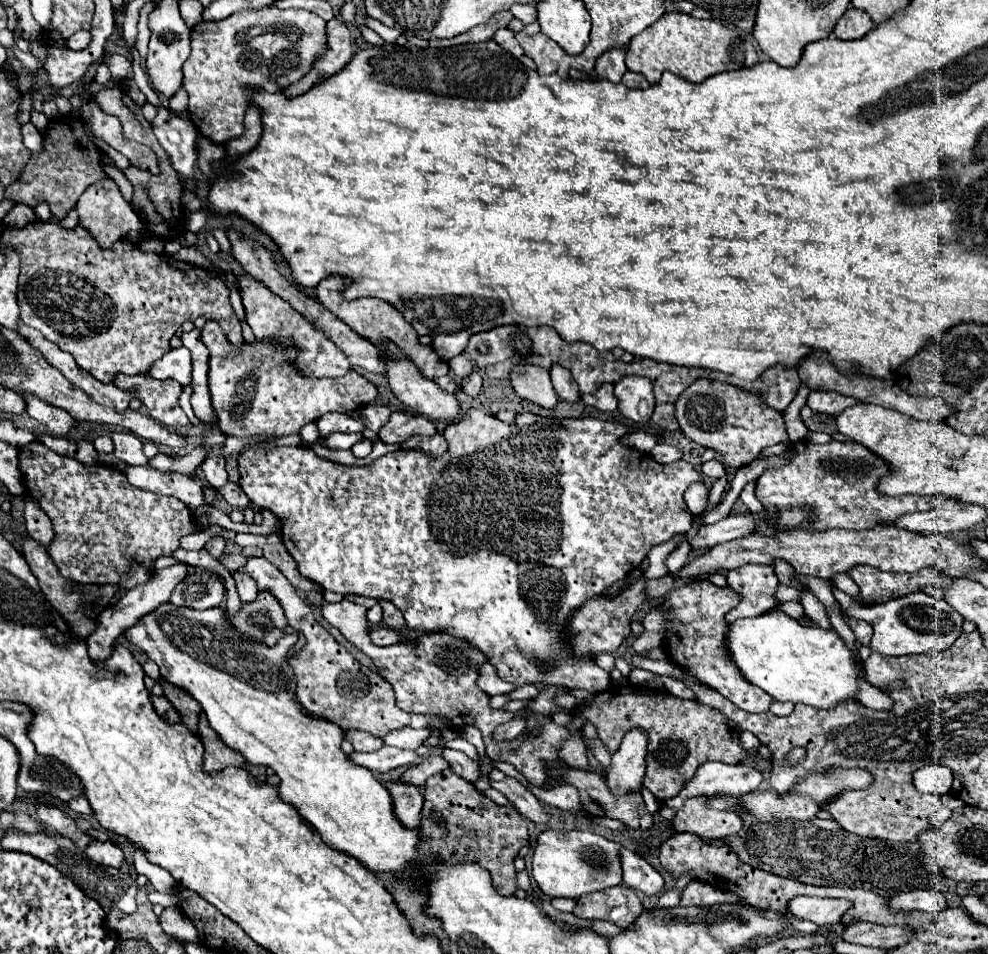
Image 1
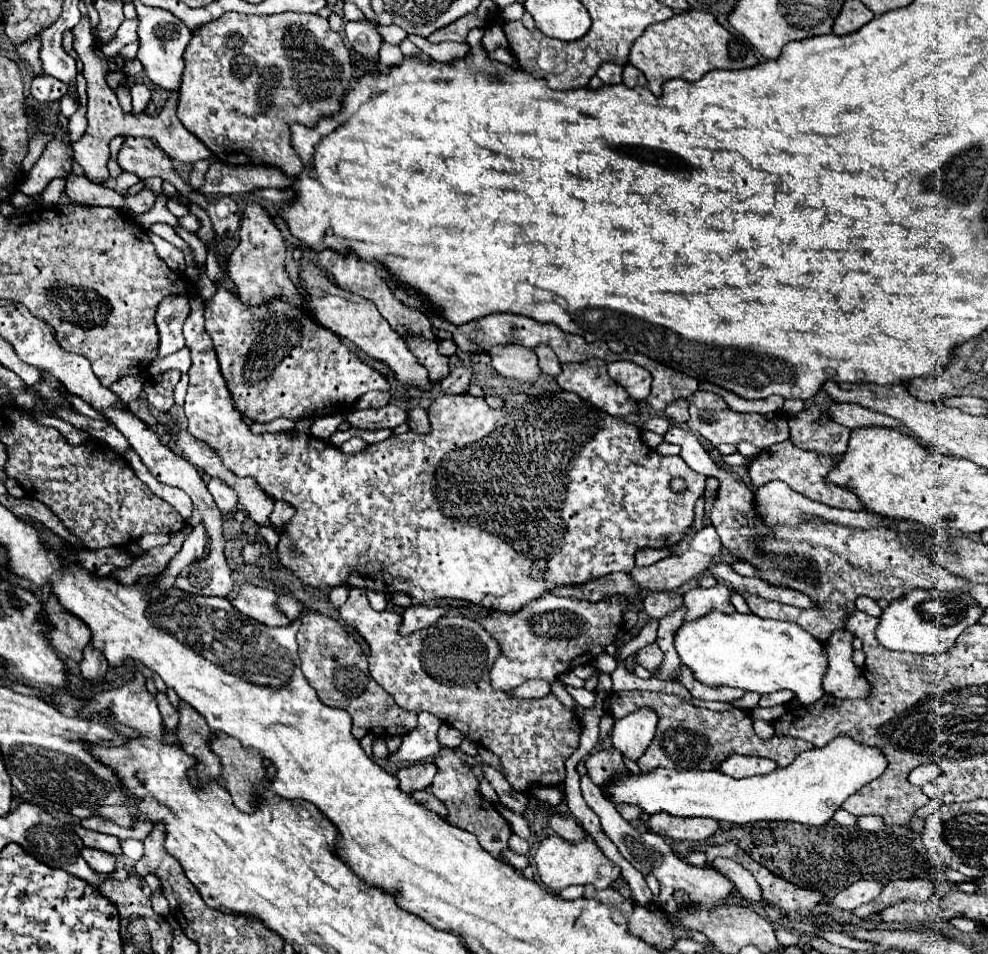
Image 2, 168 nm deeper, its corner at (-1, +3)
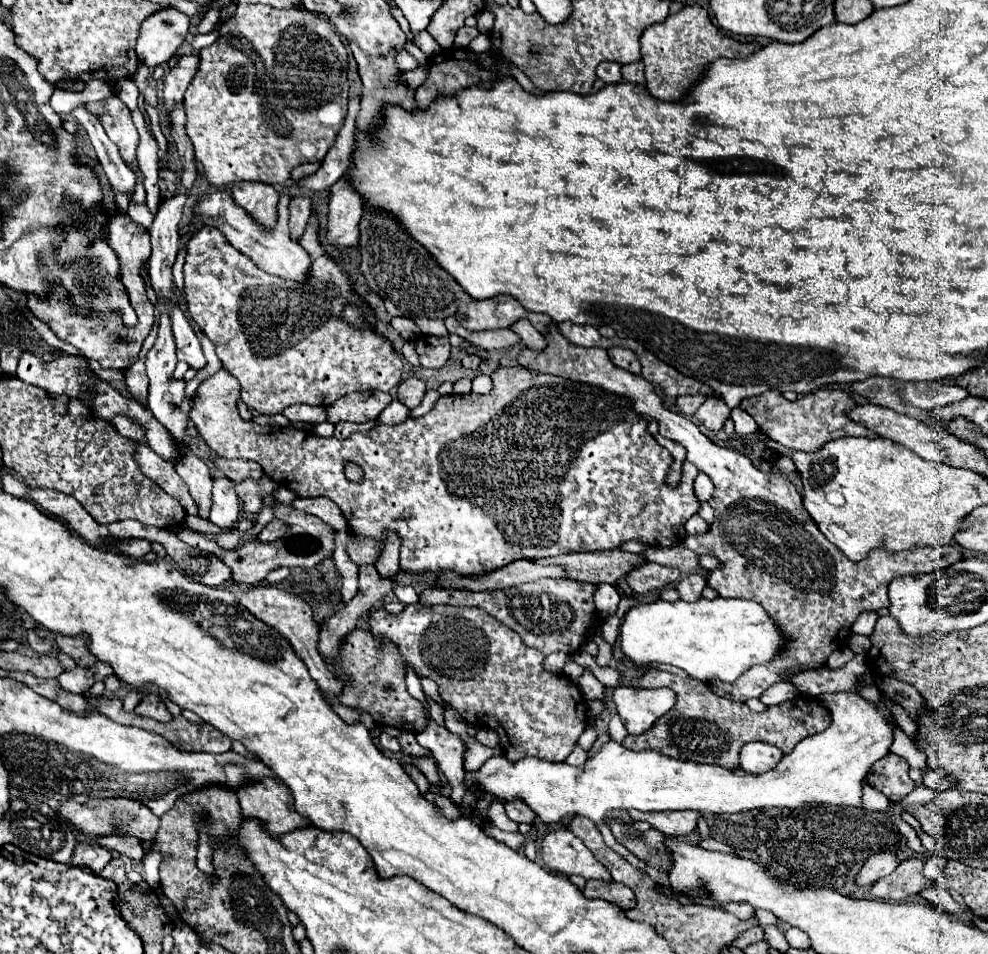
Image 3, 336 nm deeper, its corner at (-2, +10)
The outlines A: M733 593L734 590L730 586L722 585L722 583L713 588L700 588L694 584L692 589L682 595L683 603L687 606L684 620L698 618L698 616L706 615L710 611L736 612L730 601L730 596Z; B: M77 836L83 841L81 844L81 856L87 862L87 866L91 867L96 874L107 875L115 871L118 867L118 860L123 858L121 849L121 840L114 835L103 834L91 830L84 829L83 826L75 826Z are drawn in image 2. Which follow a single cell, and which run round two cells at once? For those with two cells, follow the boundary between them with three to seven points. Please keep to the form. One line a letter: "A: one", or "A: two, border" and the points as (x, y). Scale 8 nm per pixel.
A: one
B: two, border (81, 846), (84, 845), (110, 853), (117, 860)

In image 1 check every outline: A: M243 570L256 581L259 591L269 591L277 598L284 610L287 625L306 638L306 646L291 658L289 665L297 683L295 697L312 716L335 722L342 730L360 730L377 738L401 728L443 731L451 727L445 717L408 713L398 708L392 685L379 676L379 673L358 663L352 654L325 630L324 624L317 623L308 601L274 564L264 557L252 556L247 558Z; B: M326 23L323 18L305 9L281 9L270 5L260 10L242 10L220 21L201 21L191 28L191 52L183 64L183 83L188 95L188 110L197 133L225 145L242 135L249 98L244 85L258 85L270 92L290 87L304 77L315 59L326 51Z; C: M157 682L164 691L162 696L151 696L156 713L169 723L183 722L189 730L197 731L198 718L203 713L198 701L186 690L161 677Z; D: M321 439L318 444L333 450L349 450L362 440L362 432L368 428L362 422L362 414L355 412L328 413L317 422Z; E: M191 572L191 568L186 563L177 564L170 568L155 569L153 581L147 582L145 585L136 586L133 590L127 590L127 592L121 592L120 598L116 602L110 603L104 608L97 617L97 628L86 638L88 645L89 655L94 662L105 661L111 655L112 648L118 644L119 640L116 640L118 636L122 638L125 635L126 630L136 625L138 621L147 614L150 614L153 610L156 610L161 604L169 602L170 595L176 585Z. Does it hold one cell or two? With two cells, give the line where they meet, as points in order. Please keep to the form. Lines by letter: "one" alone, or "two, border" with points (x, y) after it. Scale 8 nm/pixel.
A: one
B: one
C: two, border (162, 695), (178, 712), (181, 720)
D: two, border (361, 433), (333, 431), (321, 438)
E: one

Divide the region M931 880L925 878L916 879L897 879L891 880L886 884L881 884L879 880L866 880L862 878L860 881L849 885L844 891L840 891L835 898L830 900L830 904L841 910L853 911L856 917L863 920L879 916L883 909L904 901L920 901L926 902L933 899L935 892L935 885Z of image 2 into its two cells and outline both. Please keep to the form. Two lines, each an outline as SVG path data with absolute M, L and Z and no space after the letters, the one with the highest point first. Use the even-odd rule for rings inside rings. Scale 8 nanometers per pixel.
M862 878L846 887L844 891L840 891L829 903L841 910L854 911L860 905L870 903L878 897L883 887L884 884L881 884L879 880Z
M925 878L891 880L884 884L878 897L870 903L860 905L853 913L856 917L866 920L873 918L870 916L873 913L879 916L883 909L896 903L909 900L926 902L934 897L935 885L933 884L934 882Z

